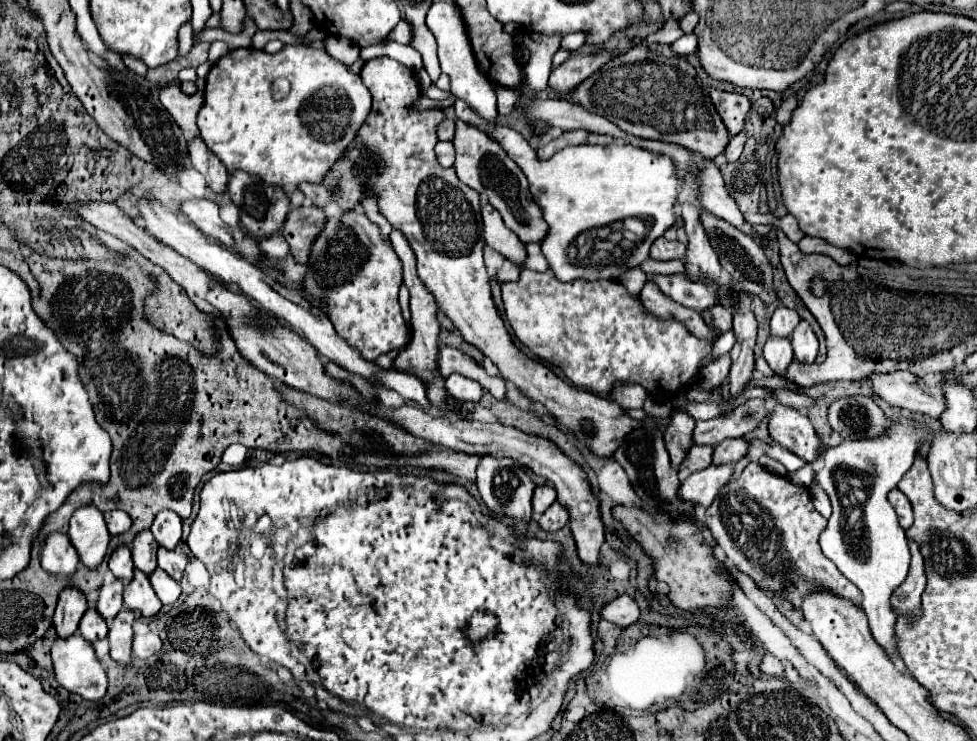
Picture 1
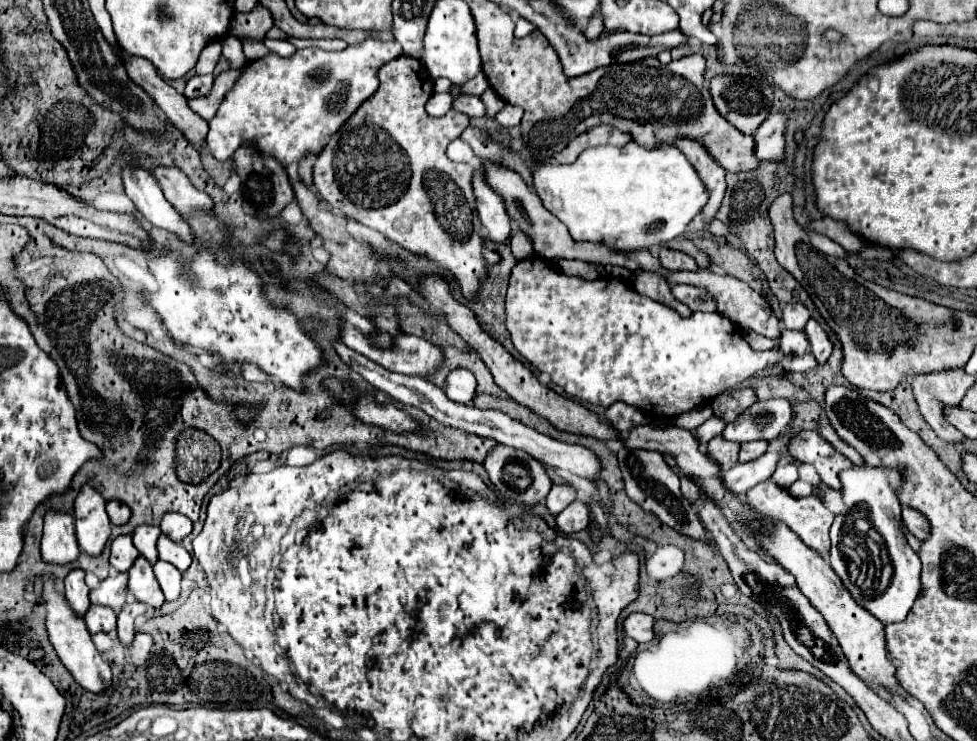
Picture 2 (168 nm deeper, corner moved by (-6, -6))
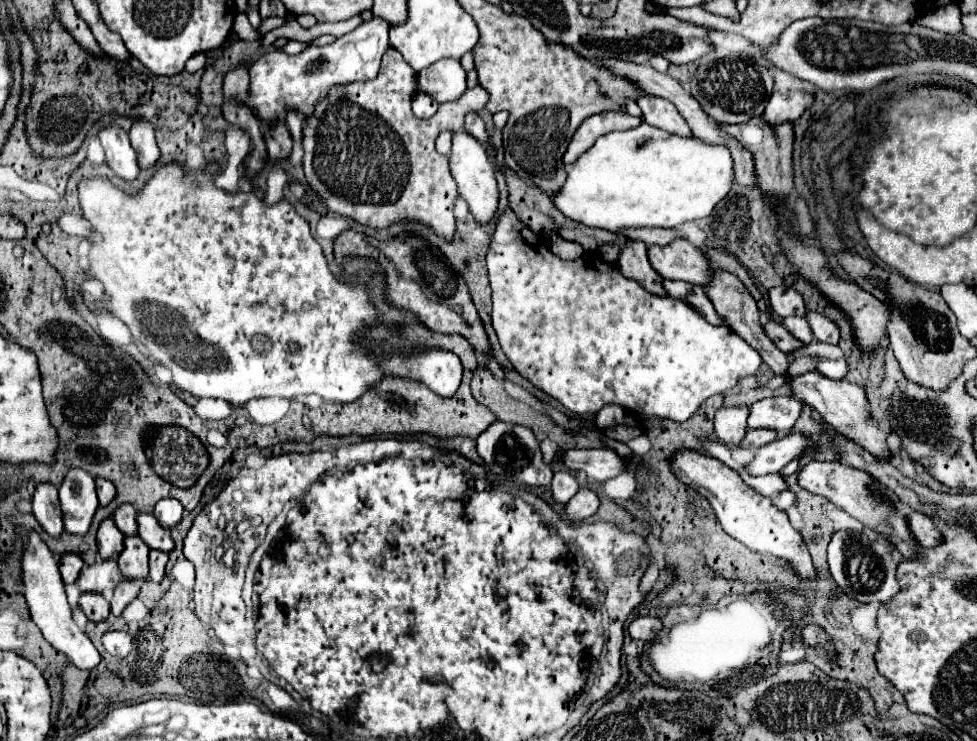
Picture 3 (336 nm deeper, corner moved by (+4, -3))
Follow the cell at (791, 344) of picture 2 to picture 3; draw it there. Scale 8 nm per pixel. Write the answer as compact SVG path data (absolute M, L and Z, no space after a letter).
M791 316L791 318L783 320L783 326L785 326L797 340L801 340L803 344L809 344L809 342L813 340L811 328L809 328L805 316Z

